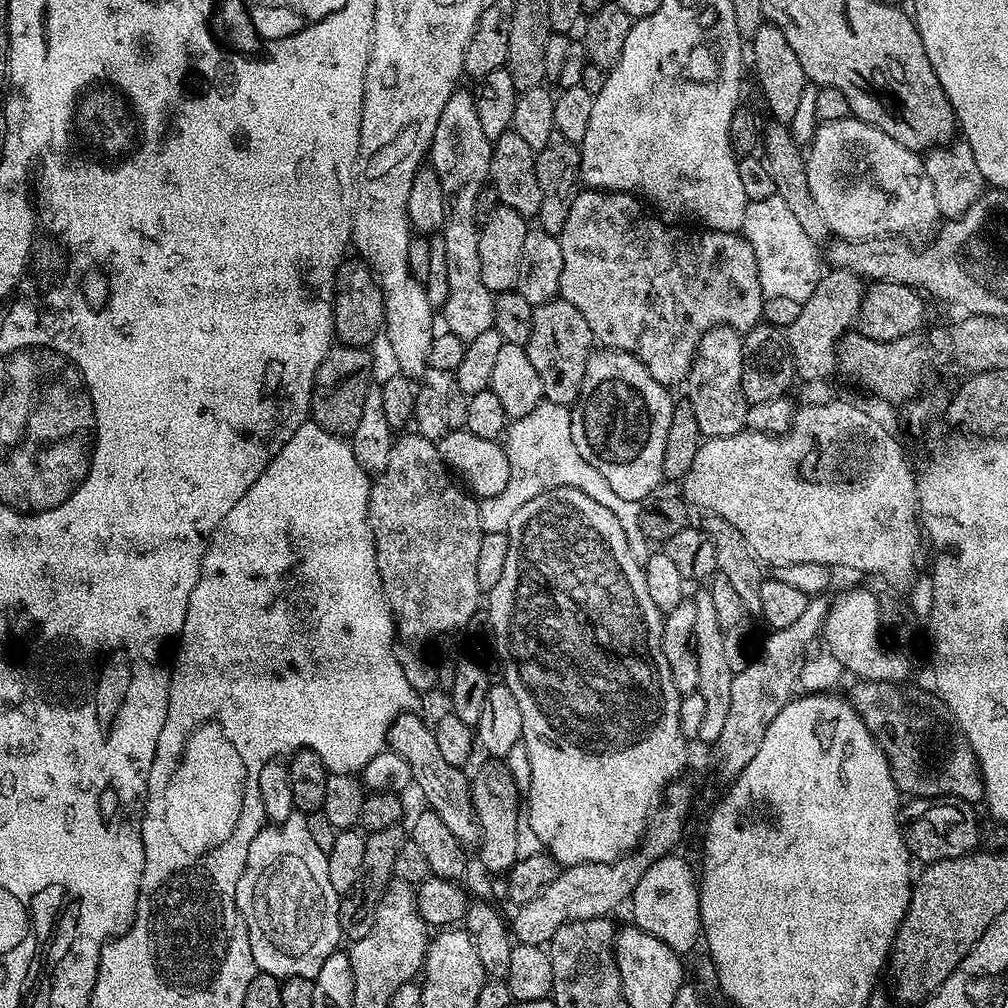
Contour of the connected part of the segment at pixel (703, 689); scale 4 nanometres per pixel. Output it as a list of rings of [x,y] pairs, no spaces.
[[[711,591],[695,593],[696,609],[694,610],[694,636],[696,653],[698,654],[698,686],[696,691],[702,694],[706,702],[706,715],[702,726],[698,726],[696,736],[708,746],[715,745],[722,734],[722,726],[726,726],[726,714],[730,714],[730,686],[733,673],[726,662],[726,632],[718,622],[718,610],[714,610],[714,598]]]

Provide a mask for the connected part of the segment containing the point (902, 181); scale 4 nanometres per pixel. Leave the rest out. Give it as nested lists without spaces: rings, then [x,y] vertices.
[[[849,115],[838,122],[819,123],[806,152],[808,185],[822,218],[826,218],[829,233],[842,240],[868,240],[872,236],[909,234],[915,228],[935,225],[941,219],[934,186],[924,172],[923,159],[906,146],[894,142],[890,134],[878,130],[873,124]]]

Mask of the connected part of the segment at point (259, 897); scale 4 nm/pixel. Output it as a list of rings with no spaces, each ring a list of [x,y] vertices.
[[[294,812],[283,823],[265,827],[261,827],[254,842],[250,842],[246,866],[236,887],[236,905],[248,931],[250,954],[256,963],[257,972],[265,972],[277,978],[297,976],[313,981],[318,970],[322,970],[322,962],[337,952],[342,944],[342,900],[334,886],[330,886],[328,854],[323,853],[313,841],[303,813]]]

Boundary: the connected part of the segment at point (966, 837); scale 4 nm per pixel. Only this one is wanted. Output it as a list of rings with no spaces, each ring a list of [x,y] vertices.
[[[912,798],[902,808],[902,831],[904,834],[904,845],[908,847],[909,853],[917,861],[924,860],[925,865],[933,864],[935,860],[946,858],[958,858],[967,856],[968,853],[977,851],[980,840],[980,828],[976,825],[977,809],[964,800],[953,800],[951,798]]]

